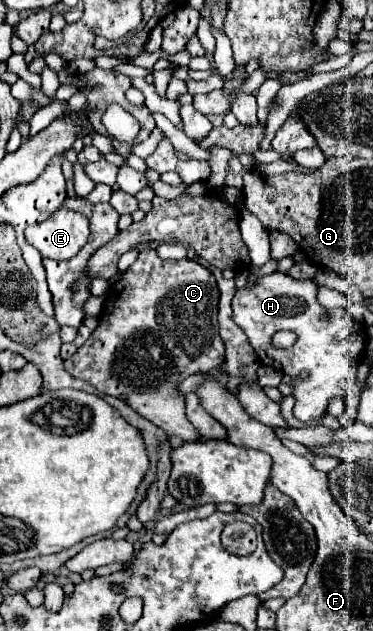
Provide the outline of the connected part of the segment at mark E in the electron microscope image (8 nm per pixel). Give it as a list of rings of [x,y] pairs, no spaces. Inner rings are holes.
[[[60,207],[46,221],[26,229],[26,241],[34,245],[42,257],[66,261],[80,253],[90,235],[88,221],[82,213]]]

